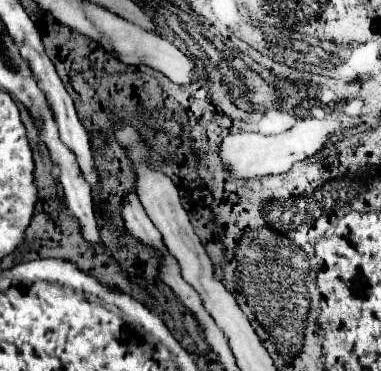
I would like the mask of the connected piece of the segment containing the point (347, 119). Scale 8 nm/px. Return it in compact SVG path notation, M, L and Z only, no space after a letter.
M344 112L344 114L326 114L324 118L300 120L294 128L290 128L284 134L276 134L276 136L264 136L256 132L230 134L224 138L220 146L220 158L228 166L232 178L258 178L258 176L268 176L268 174L284 174L296 162L306 160L308 156L322 150L334 134L352 130L360 124L362 124L362 118L358 114Z

